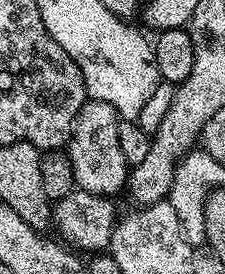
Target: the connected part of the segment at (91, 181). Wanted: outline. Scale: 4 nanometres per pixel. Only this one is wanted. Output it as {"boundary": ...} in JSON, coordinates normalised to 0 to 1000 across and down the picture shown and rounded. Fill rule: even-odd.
{"boundary":[[[391,361],[351,394],[333,464],[316,478],[316,511],[289,555],[316,580],[338,679],[400,704],[511,712],[560,679],[573,650],[573,606],[556,566],[538,566],[529,460],[538,445],[520,405],[484,376]]]}

